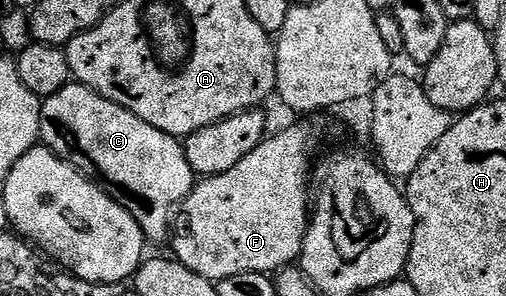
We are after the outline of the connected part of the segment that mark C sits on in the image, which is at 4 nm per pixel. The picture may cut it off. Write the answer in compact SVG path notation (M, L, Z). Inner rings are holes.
M77 82L66 84L56 94L42 100L38 135L41 143L51 152L61 153L62 148L69 146L70 140L78 144L79 150L86 155L87 162L94 164L95 170L102 175L101 183L116 203L127 208L132 218L136 218L140 230L150 242L165 238L166 231L170 228L170 211L173 208L175 211L181 205L196 183L192 166L188 166L186 149L179 137L164 134L164 130L156 130L156 126L144 122L144 118L136 118L136 114L124 110L124 106L96 94L91 88L85 88Z

